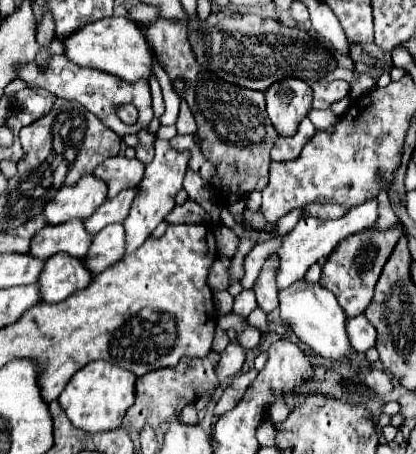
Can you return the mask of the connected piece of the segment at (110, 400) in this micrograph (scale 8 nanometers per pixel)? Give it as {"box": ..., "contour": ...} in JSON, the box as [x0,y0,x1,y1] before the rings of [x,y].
{"box":[57,361,137,433],"contour":[[[93,361],[87,363],[83,369],[79,369],[75,377],[71,377],[71,381],[65,385],[57,401],[77,429],[87,433],[111,431],[121,425],[125,411],[135,401],[135,379],[137,377],[133,373],[109,361]]]}

